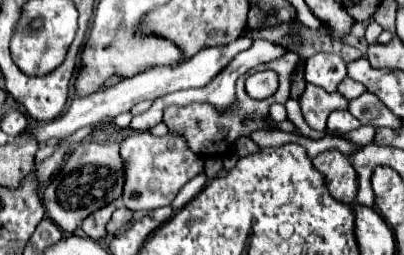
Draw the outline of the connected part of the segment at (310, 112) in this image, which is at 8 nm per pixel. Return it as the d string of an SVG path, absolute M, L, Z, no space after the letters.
M306 83L306 91L298 99L302 107L302 115L308 121L308 125L314 131L324 131L326 129L326 119L332 111L338 109L348 109L348 99L342 97L340 93L330 95L328 91L322 91L320 87L314 87L312 83Z

